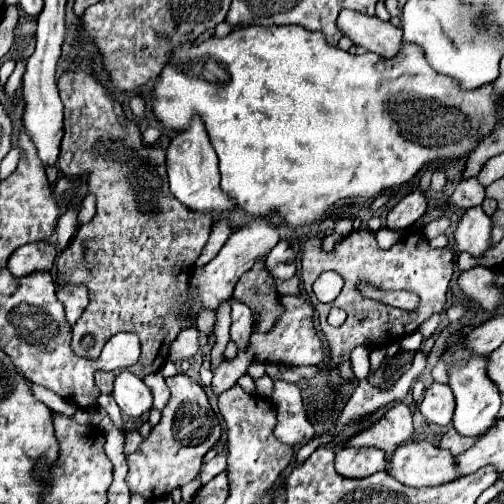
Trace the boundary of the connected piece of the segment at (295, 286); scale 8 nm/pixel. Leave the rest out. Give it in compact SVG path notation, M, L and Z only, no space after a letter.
M293 276L291 280L279 280L279 278L275 278L275 282L277 282L277 292L281 296L287 296L287 294L299 296L301 294L299 292L299 278L297 276Z

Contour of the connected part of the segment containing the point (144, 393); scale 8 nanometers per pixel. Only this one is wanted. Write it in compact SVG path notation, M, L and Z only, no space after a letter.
M121 372L115 378L113 394L111 394L121 408L121 412L129 418L139 418L147 410L151 410L151 390L131 372Z

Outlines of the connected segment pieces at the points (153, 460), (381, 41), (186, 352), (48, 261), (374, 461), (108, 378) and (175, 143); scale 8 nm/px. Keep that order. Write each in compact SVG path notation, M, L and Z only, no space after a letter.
M175 374L165 378L171 398L161 412L161 422L151 430L151 434L141 442L137 452L127 456L129 472L127 486L131 494L139 494L145 500L155 500L169 494L173 488L187 484L199 472L201 458L209 448L213 448L221 436L221 426L217 416L207 402L205 390L185 374Z
M353 10L339 12L337 28L355 46L361 46L379 56L395 56L403 42L403 32L391 26L391 22L381 22L377 16L365 16Z
M193 328L181 330L181 334L177 336L177 340L171 344L169 360L171 362L189 360L191 356L197 354L197 350L199 350L199 330L193 330Z
M35 242L19 246L11 258L7 268L13 272L13 276L29 276L33 272L49 272L55 262L55 246L49 242Z
M341 448L335 456L335 470L347 478L365 478L385 470L385 454L379 448Z
M95 372L95 384L101 390L101 394L111 394L111 384L113 384L115 374L113 372Z
M197 114L191 118L191 124L183 132L177 132L171 138L165 154L167 154L165 166L167 166L169 186L171 186L173 196L181 204L193 210L201 210L201 212L231 212L235 208L235 202L231 202L229 196L219 186L217 154L211 146L203 120Z

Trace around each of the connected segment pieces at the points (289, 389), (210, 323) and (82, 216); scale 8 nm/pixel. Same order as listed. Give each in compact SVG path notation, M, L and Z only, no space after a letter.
M275 380L271 402L277 410L277 440L289 446L301 446L315 438L315 428L307 420L305 406L299 406L301 394L295 384L287 380Z
M203 312L203 316L198 316L196 326L197 328L209 335L213 333L216 322L216 314L214 312Z
M89 194L83 199L81 203L81 209L77 217L78 223L82 225L89 222L95 215L95 212L95 196Z

